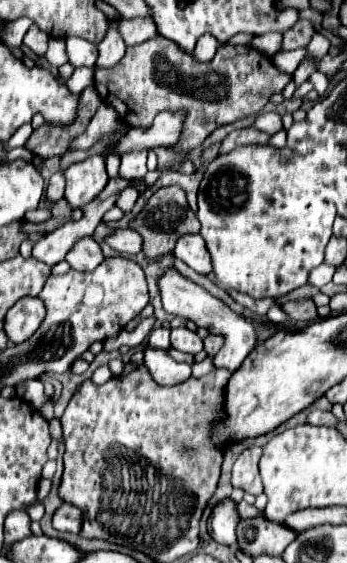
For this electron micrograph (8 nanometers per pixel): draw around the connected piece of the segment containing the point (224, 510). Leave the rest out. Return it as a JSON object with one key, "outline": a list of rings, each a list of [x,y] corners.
{"outline":[[[225,498],[211,512],[211,528],[209,528],[209,534],[217,542],[227,544],[227,546],[233,546],[233,544],[237,544],[235,530],[237,530],[237,524],[239,522],[241,522],[241,516],[239,516],[237,504],[233,500]]]}

